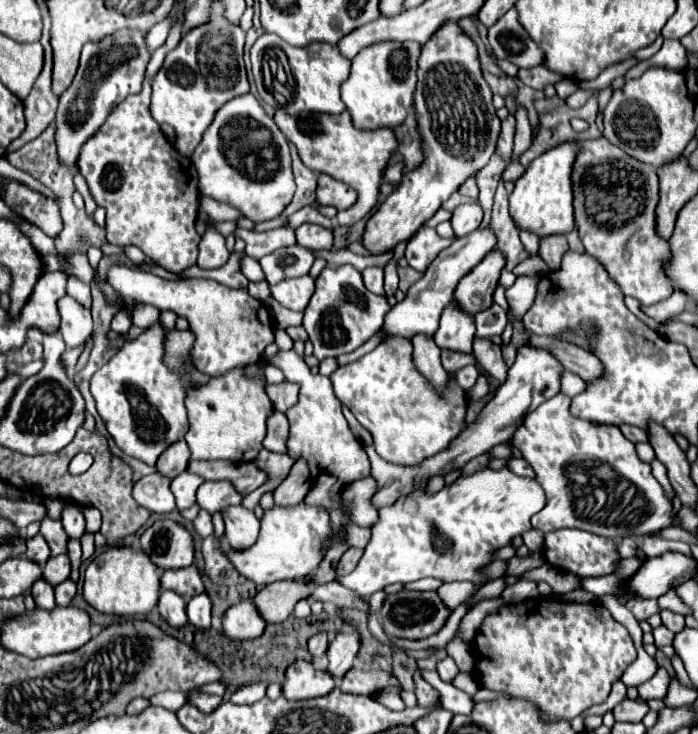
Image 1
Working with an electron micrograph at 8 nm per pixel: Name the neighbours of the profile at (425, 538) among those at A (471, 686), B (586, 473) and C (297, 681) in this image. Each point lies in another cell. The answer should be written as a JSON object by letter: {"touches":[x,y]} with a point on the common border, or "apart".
{"A":"apart","B":{"touches":[544,503]},"C":"apart"}

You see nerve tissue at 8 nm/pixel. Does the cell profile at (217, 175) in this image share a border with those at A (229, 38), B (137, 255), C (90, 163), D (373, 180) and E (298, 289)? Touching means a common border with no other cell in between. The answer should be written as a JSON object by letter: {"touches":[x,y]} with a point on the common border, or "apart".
{"A":{"touches":[214,117]},"B":"apart","C":{"touches":[194,175]},"D":{"touches":[279,128]},"E":"apart"}

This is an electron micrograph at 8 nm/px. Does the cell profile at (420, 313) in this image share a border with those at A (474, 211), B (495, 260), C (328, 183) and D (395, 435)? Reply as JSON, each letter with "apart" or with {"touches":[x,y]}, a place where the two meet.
{"A":{"touches":[467,234]},"B":{"touches":[469,272]},"C":"apart","D":{"touches":[397,336]}}

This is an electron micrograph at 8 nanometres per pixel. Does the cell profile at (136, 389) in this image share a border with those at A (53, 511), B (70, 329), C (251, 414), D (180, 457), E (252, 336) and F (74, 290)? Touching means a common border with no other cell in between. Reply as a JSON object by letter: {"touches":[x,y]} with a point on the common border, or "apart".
{"A":"apart","B":"apart","C":{"touches":[186,407]},"D":{"touches":[166,449]},"E":{"touches":[200,371]},"F":"apart"}

